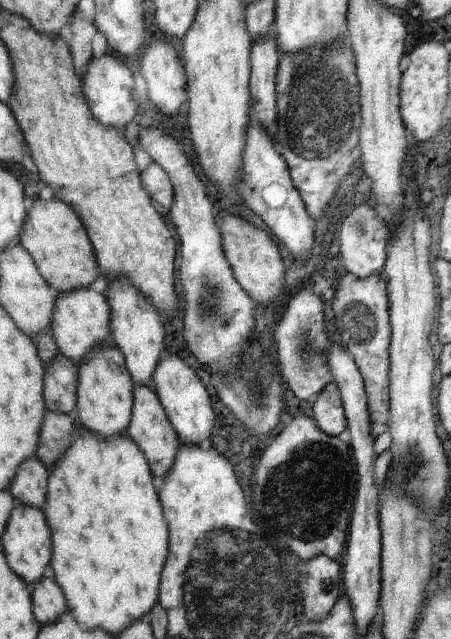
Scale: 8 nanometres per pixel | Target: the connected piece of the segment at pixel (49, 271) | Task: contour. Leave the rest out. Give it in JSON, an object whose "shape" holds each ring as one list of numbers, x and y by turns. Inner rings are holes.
{"shape":[[38,197,29,201,27,217,23,223,20,244,32,257,43,279,58,293,67,293,73,289,87,289,97,281,99,267,93,259,93,247,81,225,79,217,65,203,55,199,42,200]]}

